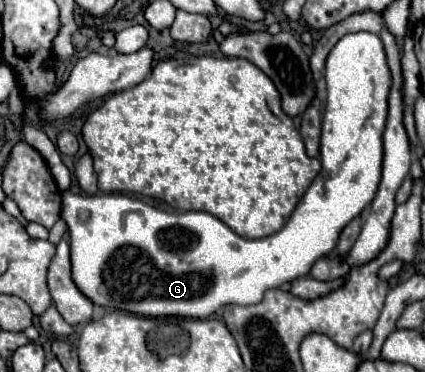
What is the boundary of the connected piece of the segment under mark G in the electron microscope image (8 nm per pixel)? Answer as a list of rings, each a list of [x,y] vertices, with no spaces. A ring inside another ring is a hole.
[[[357,31],[357,33],[347,33],[343,35],[335,47],[331,49],[327,63],[325,63],[325,83],[327,83],[327,105],[325,105],[325,115],[323,115],[323,129],[321,129],[321,171],[315,177],[315,181],[311,183],[311,187],[305,191],[305,195],[301,197],[299,205],[295,207],[293,215],[289,217],[289,221],[285,223],[285,227],[269,237],[263,239],[245,239],[239,237],[235,231],[231,231],[221,219],[217,219],[211,213],[205,211],[173,211],[168,212],[151,205],[147,205],[143,201],[129,196],[124,193],[101,193],[101,195],[75,195],[71,191],[63,191],[61,193],[61,217],[65,219],[67,227],[69,227],[69,239],[71,239],[71,263],[73,263],[73,281],[77,283],[77,287],[95,303],[95,305],[105,305],[111,309],[119,309],[119,311],[129,311],[135,315],[145,315],[145,317],[163,317],[163,315],[177,315],[177,317],[195,317],[195,319],[207,319],[209,315],[213,315],[219,307],[235,303],[235,305],[253,305],[257,301],[261,301],[261,297],[265,295],[265,291],[269,289],[277,289],[283,283],[289,283],[297,277],[305,277],[309,275],[313,263],[321,257],[325,257],[327,253],[331,253],[339,241],[341,229],[345,229],[345,225],[349,221],[353,221],[353,217],[359,217],[363,213],[363,209],[373,201],[375,193],[377,193],[377,185],[381,181],[381,161],[383,161],[383,131],[385,131],[385,123],[387,123],[387,99],[389,99],[389,91],[391,91],[391,71],[385,59],[385,51],[383,51],[383,41],[379,39],[379,35],[369,33],[369,31]],[[127,213],[141,213],[141,227],[125,227],[125,217]]]

